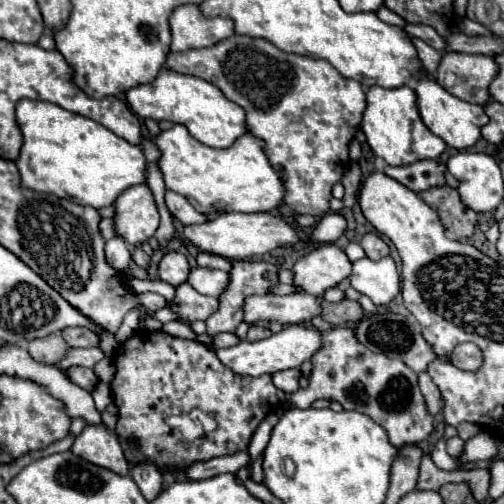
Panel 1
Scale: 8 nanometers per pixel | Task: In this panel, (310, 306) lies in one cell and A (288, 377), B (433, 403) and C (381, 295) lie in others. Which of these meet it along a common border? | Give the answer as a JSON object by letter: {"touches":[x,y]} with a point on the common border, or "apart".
{"A":"apart","B":"apart","C":"apart"}

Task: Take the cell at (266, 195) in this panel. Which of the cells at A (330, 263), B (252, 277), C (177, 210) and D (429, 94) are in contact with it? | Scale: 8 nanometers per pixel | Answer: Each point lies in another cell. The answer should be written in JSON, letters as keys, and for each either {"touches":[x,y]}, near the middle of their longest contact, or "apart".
{"A":"apart","B":"apart","C":{"touches":[187,200]},"D":"apart"}

